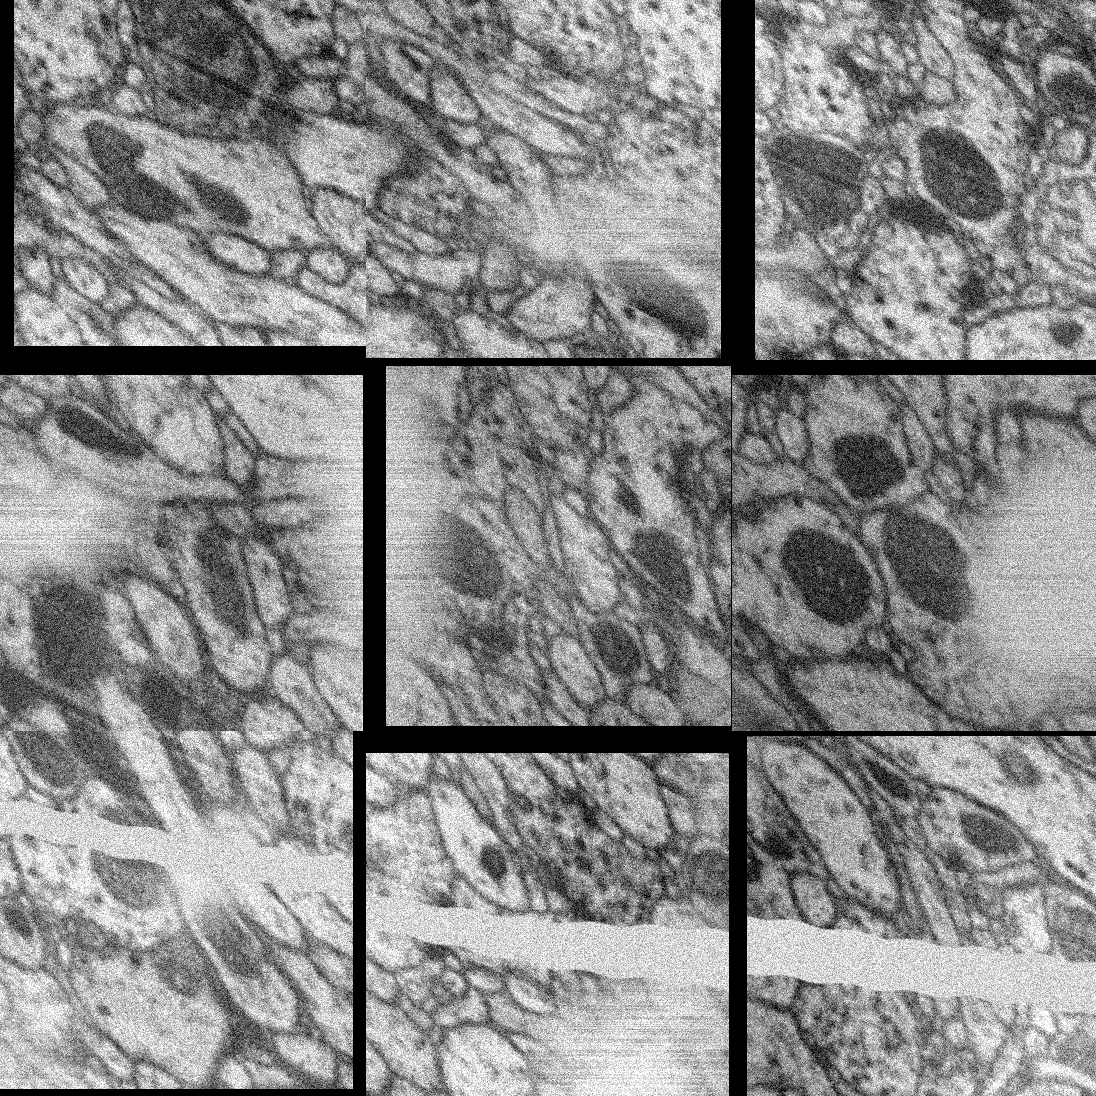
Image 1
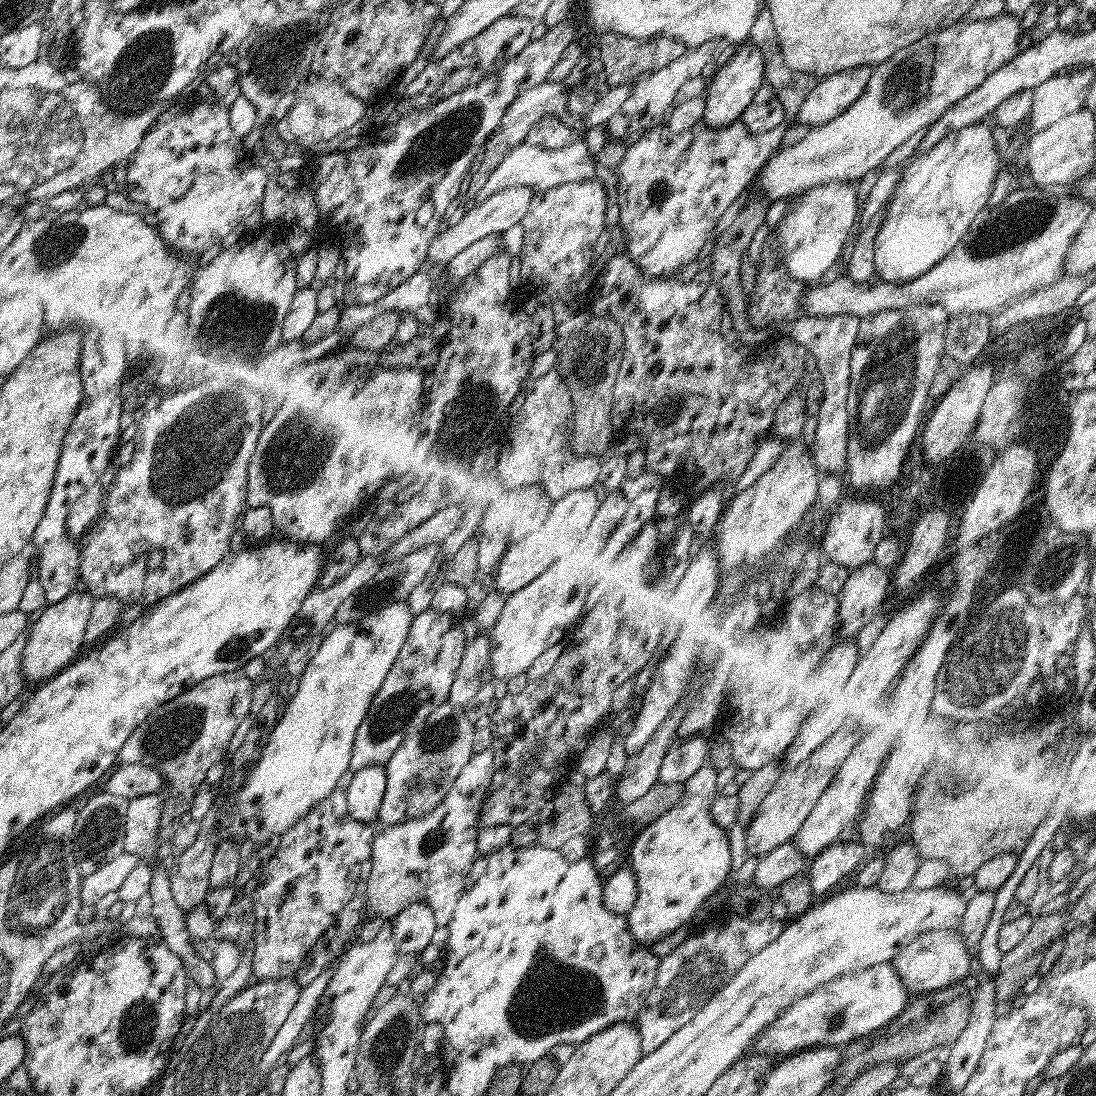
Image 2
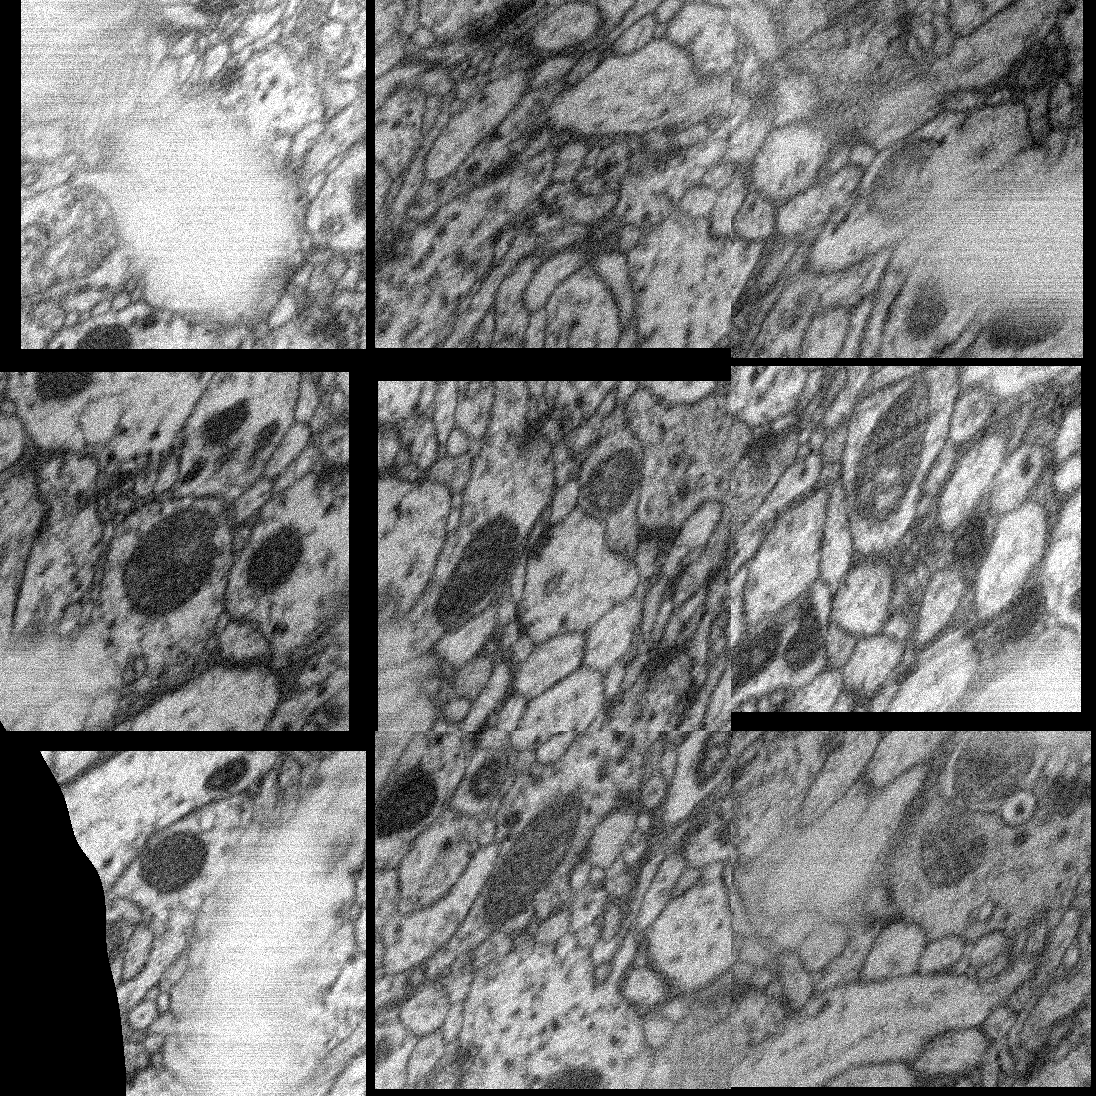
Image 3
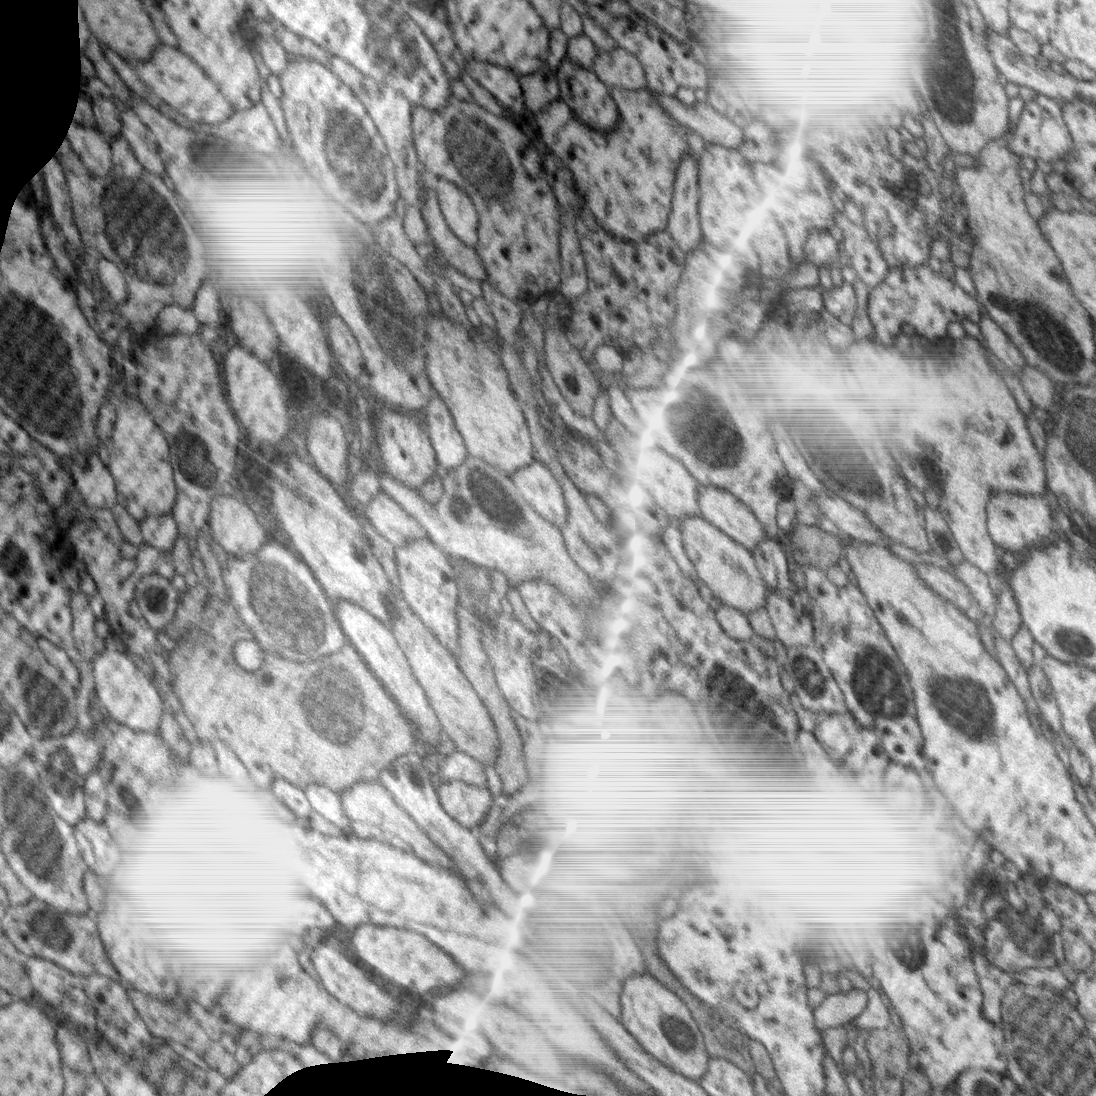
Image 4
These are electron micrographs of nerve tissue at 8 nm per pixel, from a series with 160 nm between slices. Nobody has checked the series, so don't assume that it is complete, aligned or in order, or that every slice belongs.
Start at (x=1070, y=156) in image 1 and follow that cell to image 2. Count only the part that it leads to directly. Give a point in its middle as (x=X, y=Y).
(x=17, y=49)

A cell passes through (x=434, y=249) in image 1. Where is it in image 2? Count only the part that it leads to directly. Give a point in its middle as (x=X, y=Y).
(x=607, y=105)

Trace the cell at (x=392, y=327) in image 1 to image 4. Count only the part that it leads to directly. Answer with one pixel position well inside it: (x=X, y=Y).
(x=625, y=177)

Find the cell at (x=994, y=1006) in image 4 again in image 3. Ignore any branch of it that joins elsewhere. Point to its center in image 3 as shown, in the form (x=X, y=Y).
(x=547, y=819)

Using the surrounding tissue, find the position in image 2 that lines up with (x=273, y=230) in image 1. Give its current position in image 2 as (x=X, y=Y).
(x=818, y=70)

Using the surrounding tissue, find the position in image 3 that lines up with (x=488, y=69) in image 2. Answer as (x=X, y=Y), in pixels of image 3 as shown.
(x=509, y=162)

